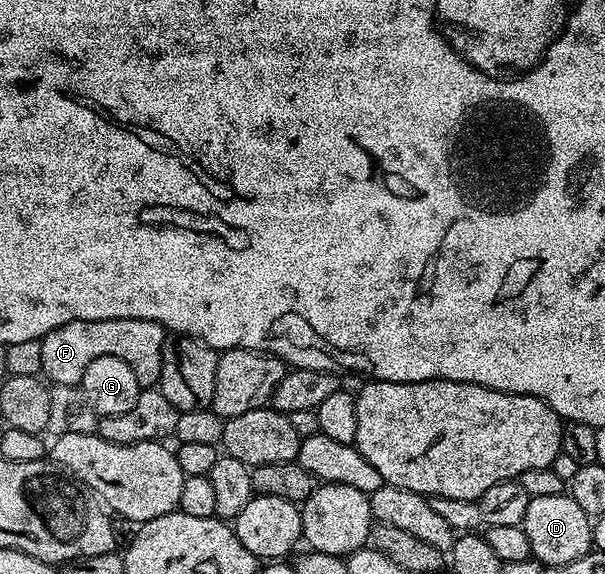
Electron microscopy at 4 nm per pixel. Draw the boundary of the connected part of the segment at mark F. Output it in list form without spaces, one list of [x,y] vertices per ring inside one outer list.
[[[76,320],[51,330],[40,339],[43,346],[41,371],[50,385],[80,385],[84,370],[95,358],[113,355],[135,372],[142,389],[154,387],[161,379],[166,329],[146,320]]]

